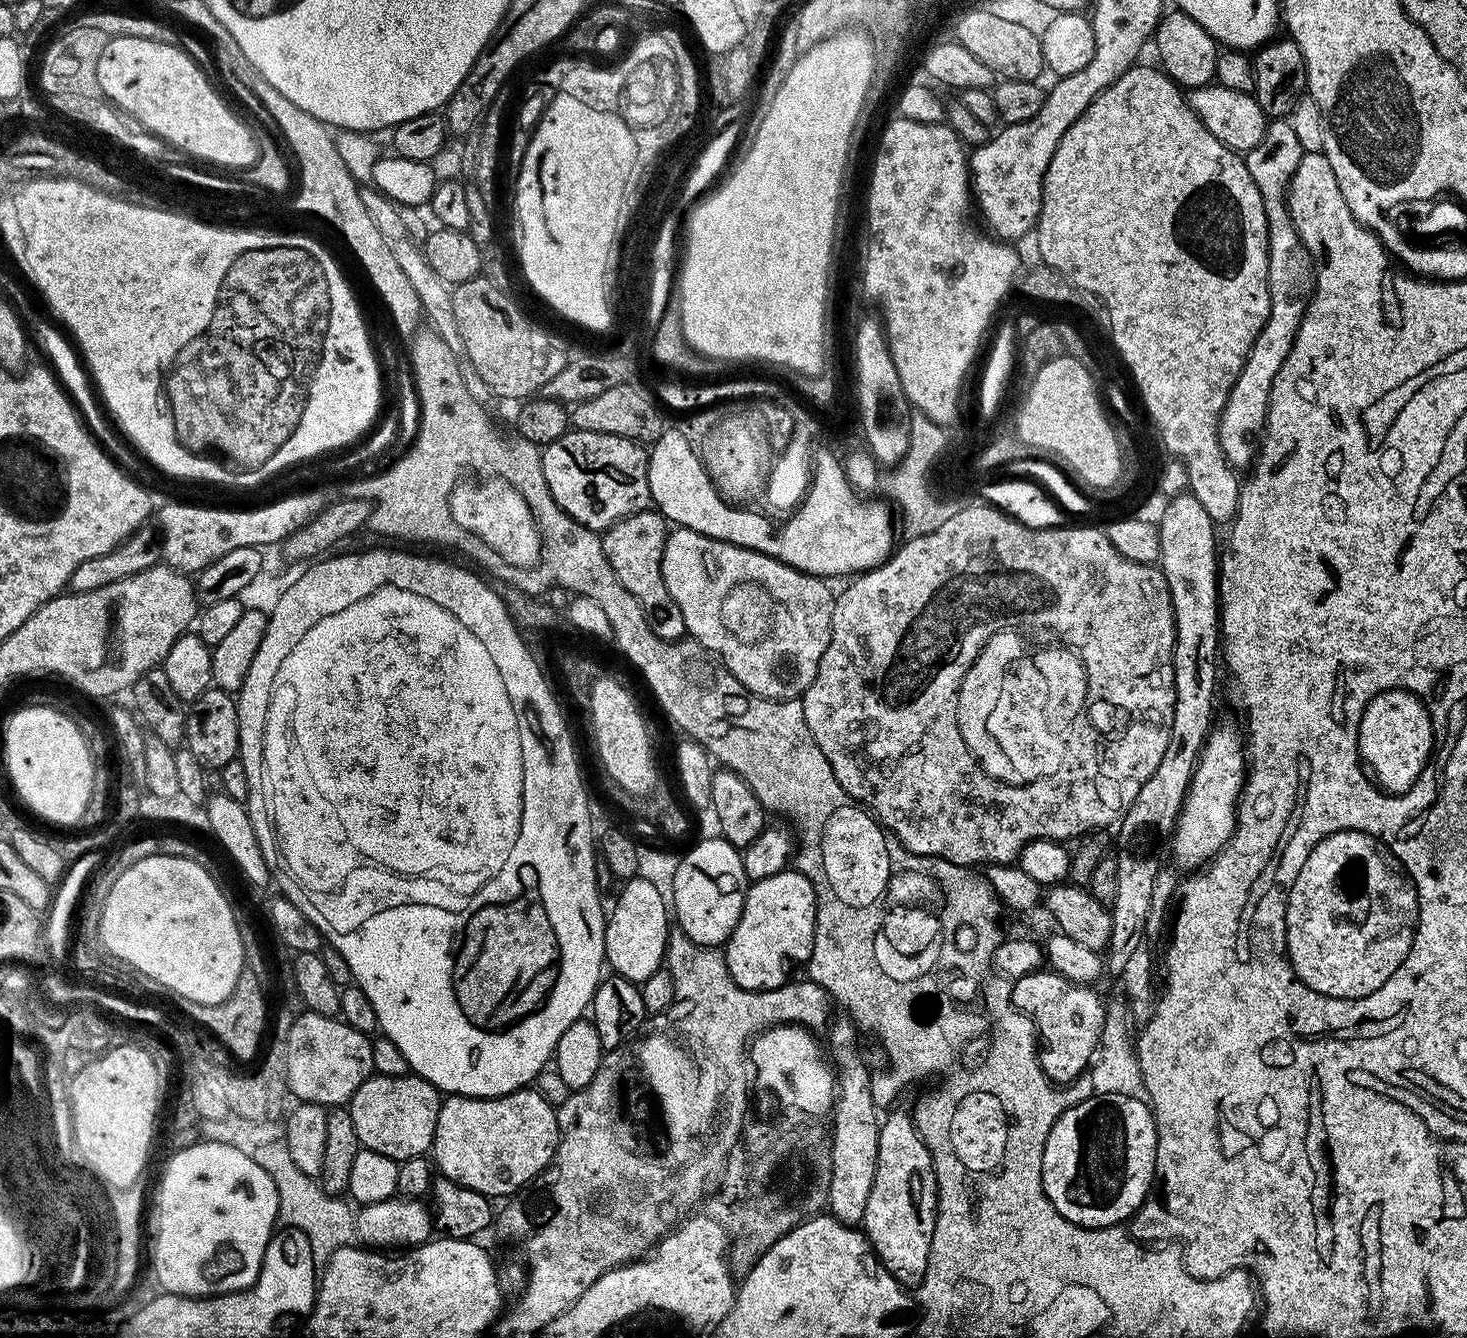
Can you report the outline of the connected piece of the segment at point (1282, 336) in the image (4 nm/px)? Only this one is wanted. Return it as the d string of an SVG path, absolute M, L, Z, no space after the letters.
M1276 118L1269 123L1262 142L1244 156L1244 165L1258 186L1258 194L1262 194L1262 206L1266 210L1270 314L1248 352L1218 422L1218 442L1229 464L1237 470L1247 469L1255 461L1258 441L1268 418L1268 399L1274 378L1278 370L1282 370L1282 362L1286 362L1290 346L1294 346L1298 326L1316 287L1317 265L1302 238L1298 238L1298 230L1294 230L1294 222L1288 213L1288 183L1294 170L1298 170L1298 162L1302 162L1304 154L1302 142L1298 142L1298 134L1294 134L1291 123L1287 119Z

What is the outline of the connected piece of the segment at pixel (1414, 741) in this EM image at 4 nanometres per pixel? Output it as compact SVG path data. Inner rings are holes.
M1390 688L1386 692L1379 692L1362 714L1358 738L1366 750L1361 751L1361 765L1369 777L1389 794L1410 790L1416 781L1416 776L1412 774L1400 776L1400 752L1396 748L1428 748L1432 744L1432 716L1424 704L1427 703L1413 692ZM1376 732L1380 732L1380 736L1376 736Z

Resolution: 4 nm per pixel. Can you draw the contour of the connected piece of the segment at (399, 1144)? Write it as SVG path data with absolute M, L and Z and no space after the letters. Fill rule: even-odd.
M373 1074L366 1082L362 1082L362 1086L358 1086L358 1090L347 1105L347 1110L350 1118L354 1118L354 1130L363 1147L374 1150L378 1154L386 1154L386 1158L391 1160L403 1162L423 1157L431 1149L441 1103L440 1089L435 1088L428 1080L423 1080L421 1076L415 1074L406 1076Z

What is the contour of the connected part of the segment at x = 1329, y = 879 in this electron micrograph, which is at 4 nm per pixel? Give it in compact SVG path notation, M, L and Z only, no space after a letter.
M1335 832L1318 842L1314 850L1302 864L1302 870L1298 870L1298 878L1294 878L1292 889L1288 892L1288 909L1282 913L1282 921L1286 924L1286 942L1288 943L1288 960L1296 971L1296 977L1303 984L1310 986L1312 992L1317 992L1322 998L1333 996L1336 1002L1356 1000L1359 996L1371 996L1375 994L1402 966L1402 962L1410 954L1412 949L1412 936L1416 932L1416 923L1420 917L1418 910L1418 898L1416 894L1404 894L1402 888L1398 888L1398 898L1392 898L1392 910L1390 918L1394 920L1390 928L1386 930L1386 904L1384 904L1384 918L1382 924L1372 924L1368 928L1366 922L1366 894L1358 894L1354 887L1355 880L1366 880L1366 866L1368 862L1360 866L1342 866L1342 858L1350 854L1356 848L1362 848L1360 832Z

